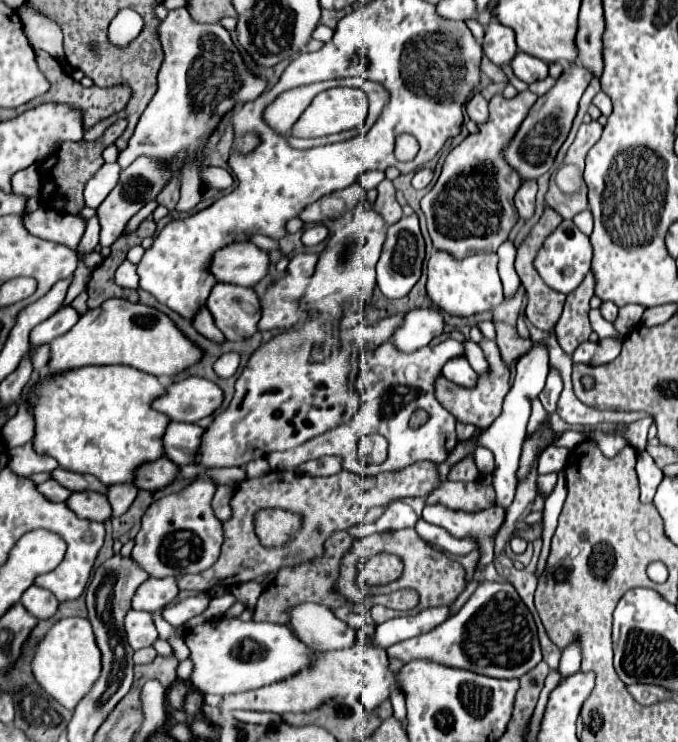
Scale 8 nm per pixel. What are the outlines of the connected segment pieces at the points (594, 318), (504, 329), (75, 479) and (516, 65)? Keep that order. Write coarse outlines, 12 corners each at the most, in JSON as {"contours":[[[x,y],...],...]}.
{"contours":[[[590,309],[590,327],[600,339],[624,341],[624,335],[604,321],[598,309]],[[494,323],[496,345],[510,367],[532,339],[522,339],[514,325]],[[62,467],[50,471],[50,479],[70,491],[100,491],[102,485],[92,475],[80,475]],[[522,51],[510,61],[514,75],[526,83],[548,75],[546,63]]]}

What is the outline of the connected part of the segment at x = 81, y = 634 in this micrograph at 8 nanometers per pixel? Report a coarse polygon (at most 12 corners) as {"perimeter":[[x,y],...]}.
{"perimeter":[[82,617],[56,621],[30,667],[52,699],[74,709],[100,677]]}

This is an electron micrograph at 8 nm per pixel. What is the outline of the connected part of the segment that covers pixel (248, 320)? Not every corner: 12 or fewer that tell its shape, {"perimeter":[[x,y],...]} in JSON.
{"perimeter":[[216,283],[206,307],[228,341],[258,331],[250,287]]}

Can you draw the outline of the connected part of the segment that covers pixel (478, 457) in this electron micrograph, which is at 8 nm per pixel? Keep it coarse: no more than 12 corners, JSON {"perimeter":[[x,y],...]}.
{"perimeter":[[482,446],[474,452],[481,472],[492,473],[493,453]]}

